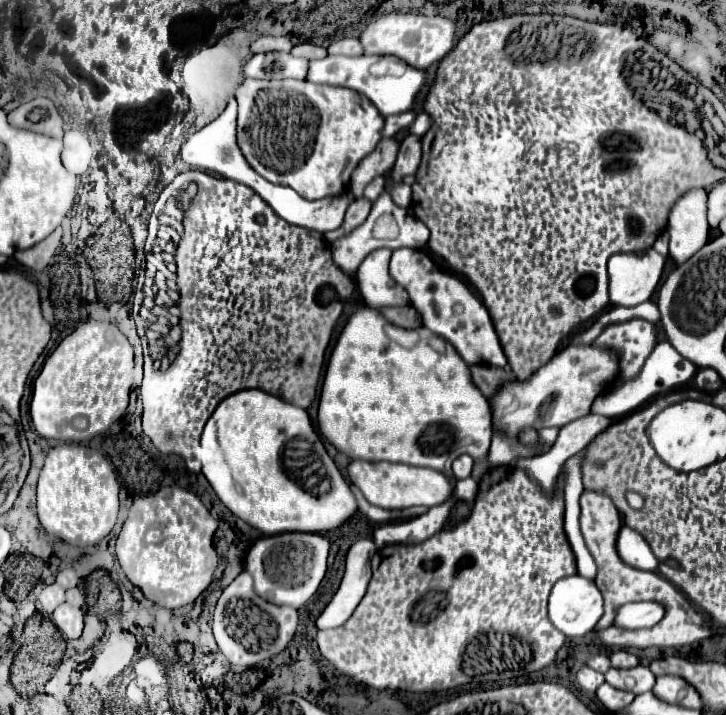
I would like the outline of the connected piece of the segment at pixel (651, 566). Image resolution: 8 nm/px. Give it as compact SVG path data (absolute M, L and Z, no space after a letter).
M622 528L618 534L618 554L626 564L638 568L638 570L656 570L658 560L652 554L648 542L632 528Z

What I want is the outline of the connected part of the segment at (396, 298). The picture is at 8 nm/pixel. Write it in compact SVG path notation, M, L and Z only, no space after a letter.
M380 248L368 254L358 268L358 282L360 282L362 294L372 308L406 306L410 302L406 296L406 290L400 284L396 284L388 272L390 256L392 256L392 250Z

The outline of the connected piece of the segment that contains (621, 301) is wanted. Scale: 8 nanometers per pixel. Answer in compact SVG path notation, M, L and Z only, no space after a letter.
M656 250L616 254L608 262L610 302L616 306L634 306L646 302L662 276L666 258Z

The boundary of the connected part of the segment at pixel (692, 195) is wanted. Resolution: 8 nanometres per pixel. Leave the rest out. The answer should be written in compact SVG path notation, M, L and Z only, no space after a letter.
M704 188L684 192L670 210L670 258L676 264L686 262L706 244L706 200Z

